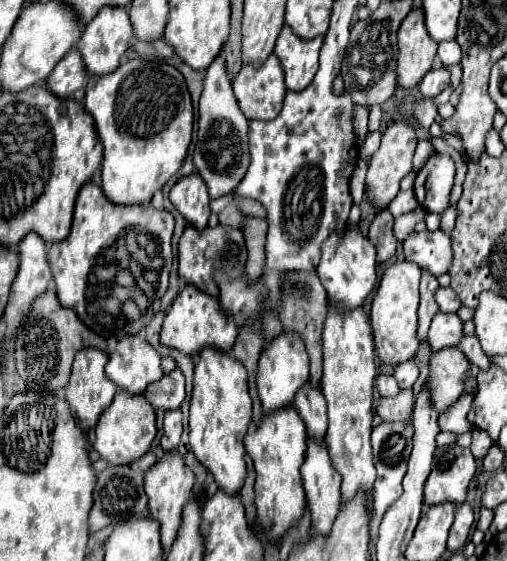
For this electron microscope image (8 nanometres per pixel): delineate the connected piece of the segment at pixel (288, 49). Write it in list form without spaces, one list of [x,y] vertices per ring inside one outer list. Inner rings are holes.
[[[283,24],[273,52],[281,58],[287,90],[303,90],[311,84],[319,68],[321,46],[323,36],[301,40],[287,24]]]

